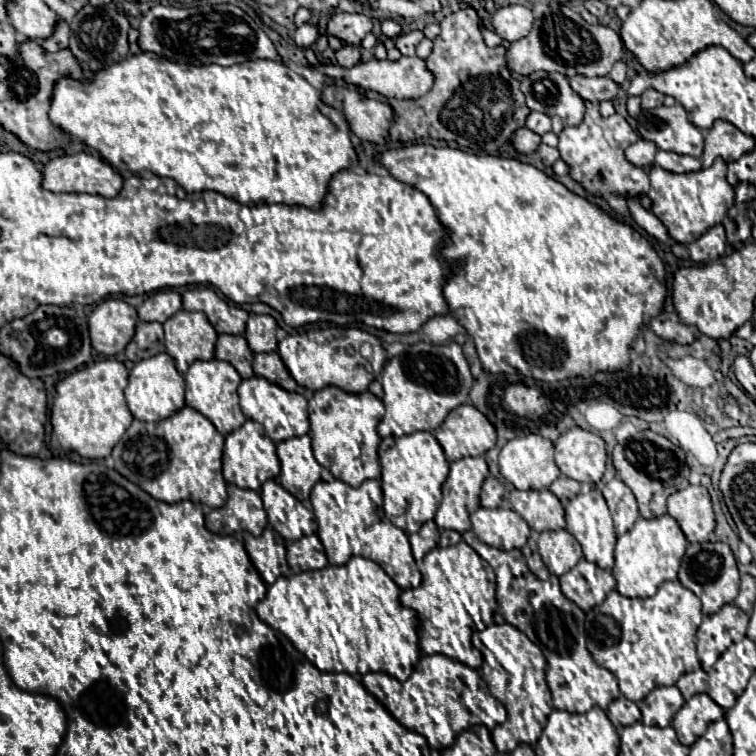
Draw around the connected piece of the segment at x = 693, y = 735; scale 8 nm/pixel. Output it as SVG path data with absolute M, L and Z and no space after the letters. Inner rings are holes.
M700 693L700 695L694 695L676 713L672 727L678 733L678 741L690 747L698 737L702 737L702 733L710 723L724 719L724 713L724 709L718 703L714 703L706 693Z

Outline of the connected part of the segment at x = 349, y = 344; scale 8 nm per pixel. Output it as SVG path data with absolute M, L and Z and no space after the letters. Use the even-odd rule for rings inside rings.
M330 327L316 329L316 341L306 333L288 335L278 343L278 355L288 367L290 375L298 385L308 391L320 391L324 387L338 387L346 393L364 393L368 385L380 379L380 373L386 363L386 351L382 341L358 327Z

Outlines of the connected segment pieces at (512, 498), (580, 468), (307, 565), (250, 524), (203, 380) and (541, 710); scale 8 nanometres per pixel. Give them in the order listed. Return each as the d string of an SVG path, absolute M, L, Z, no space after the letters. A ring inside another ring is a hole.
M512 489L508 495L510 507L526 519L534 531L558 531L566 527L564 507L550 489L542 491L518 491Z
M572 427L554 443L558 469L580 483L600 483L606 465L606 443L600 435Z
M308 535L298 541L290 541L286 549L288 549L288 563L292 567L292 573L316 571L328 565L326 551L318 535Z
M233 484L228 485L227 491L226 504L212 510L206 516L207 529L212 533L223 535L246 531L258 537L268 525L260 493L250 489L240 489Z
M218 359L196 361L190 365L184 379L186 379L186 405L208 417L222 435L236 431L246 421L238 405L238 393L236 393L242 377L228 361L218 361Z
M492 624L483 631L474 631L472 635L472 643L483 655L483 664L480 668L481 674L488 685L490 694L498 698L498 701L506 707L508 711L508 721L504 725L498 725L492 731L492 741L496 745L496 749L500 753L510 753L514 751L520 743L536 743L538 737L541 736L543 728L546 724L548 713L552 711L552 697L546 685L546 659L544 653L540 651L540 647L536 643L532 643L522 631L518 631L516 627L503 624Z

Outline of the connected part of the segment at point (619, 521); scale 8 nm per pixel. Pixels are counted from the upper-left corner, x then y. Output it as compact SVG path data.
M614 477L612 481L608 481L602 487L602 493L604 493L608 509L612 513L616 533L622 535L622 533L630 531L632 525L636 523L636 519L640 517L640 511L638 511L638 505L636 505L636 499L634 499L634 493L630 491L630 487L626 487L618 477Z

